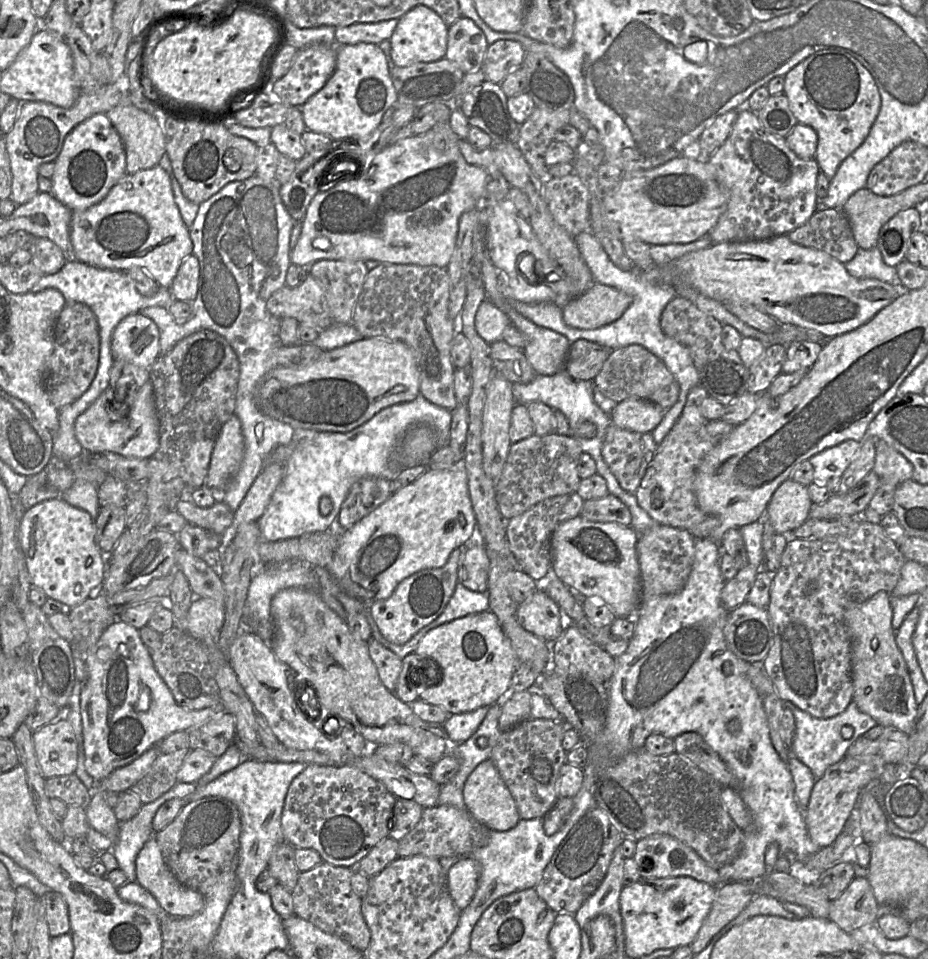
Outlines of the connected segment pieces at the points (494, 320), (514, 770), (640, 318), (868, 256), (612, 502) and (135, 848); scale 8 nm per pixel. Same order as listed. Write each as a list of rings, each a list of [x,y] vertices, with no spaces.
[[[489,299],[482,301],[475,316],[478,334],[487,343],[501,340],[504,329],[511,323],[507,313]]]
[[[526,719],[501,732],[490,760],[512,795],[519,817],[523,820],[543,818],[558,800],[556,781],[566,763],[567,752],[562,747],[568,726],[562,721]]]
[[[582,231],[575,237],[575,240],[583,259],[591,271],[593,284],[610,286],[618,290],[622,290],[632,296],[633,301],[631,305],[621,317],[612,323],[597,329],[578,329],[570,327],[564,322],[563,308],[560,308],[553,303],[540,302],[529,304],[512,299],[511,303],[518,313],[529,319],[537,326],[562,334],[571,342],[563,370],[575,380],[593,381],[611,354],[611,350],[616,350],[624,346],[633,344],[641,345],[660,358],[678,381],[679,396],[675,404],[665,410],[662,421],[651,431],[651,434],[657,444],[662,442],[664,437],[682,414],[682,410],[685,406],[690,390],[699,384],[699,374],[694,366],[689,349],[685,345],[666,336],[660,326],[661,313],[672,299],[677,296],[689,299],[701,311],[713,316],[723,325],[730,325],[736,328],[742,337],[757,339],[765,346],[772,345],[770,342],[772,340],[769,339],[769,334],[747,325],[736,315],[727,310],[723,303],[699,293],[686,282],[679,281],[678,276],[675,276],[675,286],[672,284],[652,284],[643,279],[639,271],[623,270],[616,266],[591,231]]]
[[[877,247],[868,250],[858,248],[856,255],[844,265],[855,278],[874,278],[891,285],[901,284],[896,267],[884,263]]]
[[[611,494],[600,499],[584,501],[580,516],[591,522],[617,523],[626,527],[631,525],[630,511]]]
[[[178,782],[168,792],[155,801],[142,805],[132,819],[122,822],[111,852],[128,881],[136,881],[136,857],[144,844],[154,836],[152,820],[156,811],[166,801],[173,798],[187,799],[197,788],[194,783]]]

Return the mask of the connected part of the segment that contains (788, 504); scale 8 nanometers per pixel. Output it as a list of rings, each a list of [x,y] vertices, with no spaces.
[[[789,478],[773,493],[764,515],[775,533],[790,534],[809,518],[811,506],[807,487]]]

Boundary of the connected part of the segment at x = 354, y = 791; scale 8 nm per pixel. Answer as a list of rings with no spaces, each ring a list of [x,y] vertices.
[[[309,764],[299,775],[293,779],[287,791],[281,815],[281,827],[284,839],[294,848],[313,849],[317,851],[321,856],[322,861],[325,863],[339,867],[356,868],[360,860],[363,859],[375,845],[388,837],[390,829],[392,828],[391,823],[393,807],[396,799],[397,798],[387,790],[384,784],[354,766]]]

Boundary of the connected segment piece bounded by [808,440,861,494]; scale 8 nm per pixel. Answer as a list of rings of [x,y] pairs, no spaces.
[[[846,440],[808,459],[814,468],[814,482],[838,493],[841,478],[861,447],[861,442]]]

